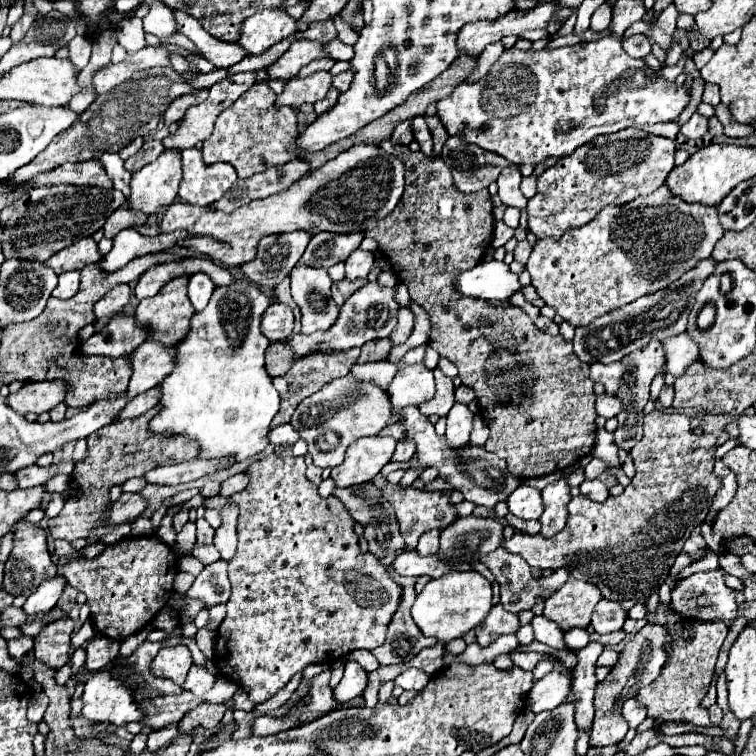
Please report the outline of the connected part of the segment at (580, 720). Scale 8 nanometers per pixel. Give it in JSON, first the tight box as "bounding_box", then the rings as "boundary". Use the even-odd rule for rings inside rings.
{"bounding_box":[568,641,604,733],"boundary":[[[590,641],[584,649],[568,649],[574,655],[578,655],[578,665],[574,669],[574,681],[572,681],[572,691],[570,699],[576,699],[576,725],[580,731],[590,733],[592,729],[592,719],[594,719],[594,687],[596,687],[596,661],[600,653],[604,651],[604,645]]]}

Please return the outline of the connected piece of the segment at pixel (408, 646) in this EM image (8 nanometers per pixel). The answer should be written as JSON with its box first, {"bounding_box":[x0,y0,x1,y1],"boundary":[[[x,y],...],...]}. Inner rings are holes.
{"bounding_box":[372,567,436,665],"boundary":[[[390,567],[390,575],[394,575],[394,579],[402,585],[402,601],[400,601],[398,613],[394,615],[394,619],[388,627],[386,643],[372,651],[380,665],[406,663],[414,655],[418,655],[420,649],[432,647],[436,643],[434,639],[428,639],[420,633],[420,629],[416,627],[416,623],[412,621],[412,615],[410,615],[410,607],[416,599],[416,593],[414,593],[416,577],[400,577],[392,567]]]}

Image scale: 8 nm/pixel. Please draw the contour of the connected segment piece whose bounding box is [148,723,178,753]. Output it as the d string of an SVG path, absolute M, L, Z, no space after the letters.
M174 723L174 725L170 725L170 727L164 727L164 729L160 729L160 731L154 731L154 733L150 733L150 737L148 737L148 751L158 751L158 749L162 749L168 741L172 741L174 737L178 735L178 723Z

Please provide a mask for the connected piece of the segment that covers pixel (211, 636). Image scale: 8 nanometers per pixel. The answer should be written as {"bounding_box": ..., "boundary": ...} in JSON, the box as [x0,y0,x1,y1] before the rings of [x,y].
{"bounding_box":[196,627,216,657],"boundary":[[[202,627],[198,629],[196,633],[196,643],[200,647],[200,651],[206,655],[206,657],[214,657],[214,641],[216,641],[216,631],[208,629],[208,627]]]}

